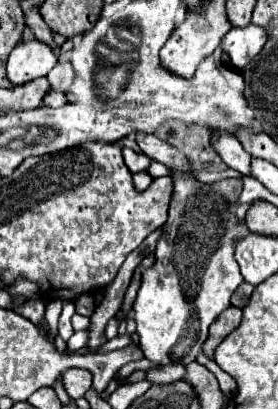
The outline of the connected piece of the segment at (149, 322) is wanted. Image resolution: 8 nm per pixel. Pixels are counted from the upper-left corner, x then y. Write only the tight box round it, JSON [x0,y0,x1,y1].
[133,132,249,366]

